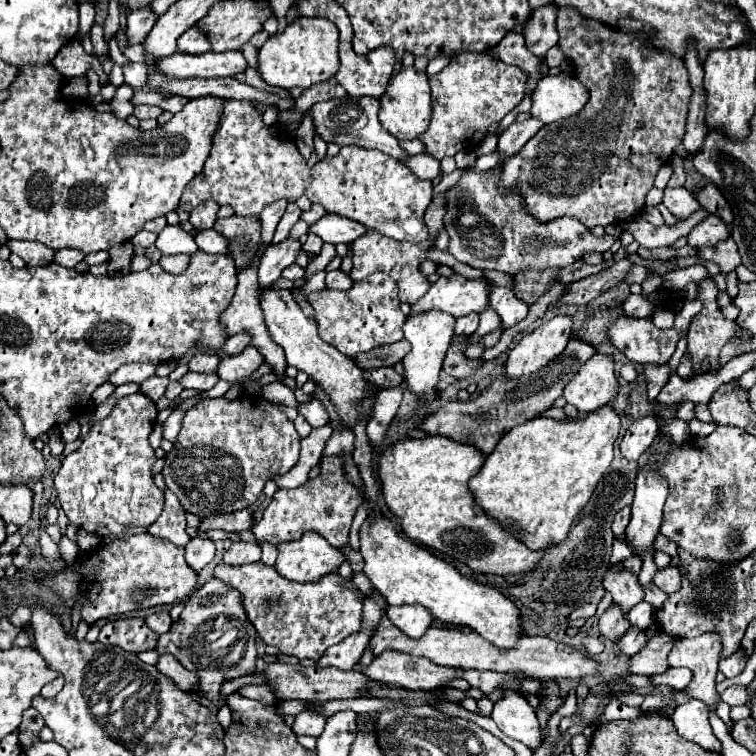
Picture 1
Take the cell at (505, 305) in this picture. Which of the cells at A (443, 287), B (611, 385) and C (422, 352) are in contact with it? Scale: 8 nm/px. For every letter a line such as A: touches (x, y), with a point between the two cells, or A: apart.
A: touches (488, 296)
B: apart
C: apart

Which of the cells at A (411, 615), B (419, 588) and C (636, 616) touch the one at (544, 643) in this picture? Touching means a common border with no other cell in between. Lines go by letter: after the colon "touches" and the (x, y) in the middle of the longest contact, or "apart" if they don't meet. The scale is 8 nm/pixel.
A: touches (402, 630)
B: touches (486, 638)
C: apart

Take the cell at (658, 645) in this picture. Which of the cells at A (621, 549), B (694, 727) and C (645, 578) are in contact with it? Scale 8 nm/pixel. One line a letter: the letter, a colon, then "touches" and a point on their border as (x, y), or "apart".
A: apart
B: apart
C: apart

